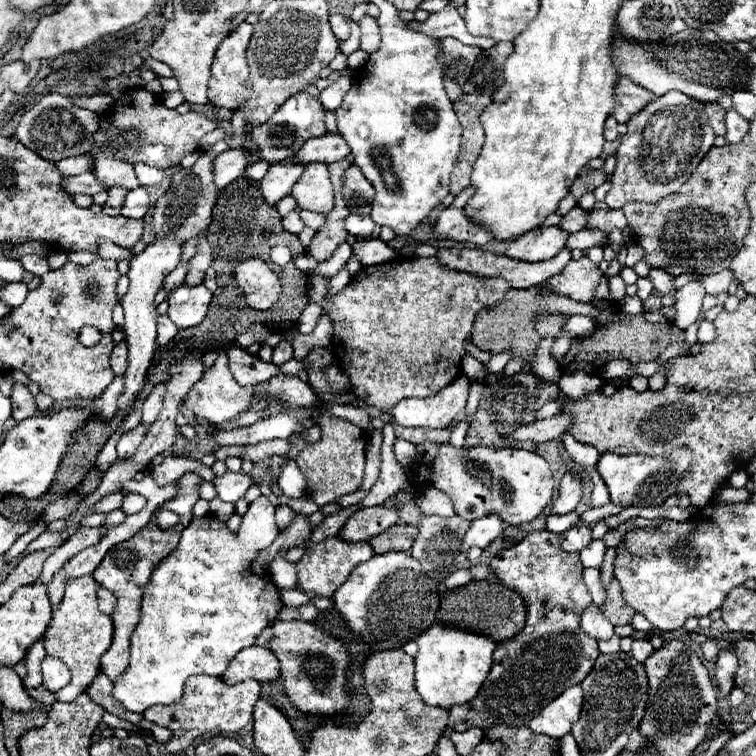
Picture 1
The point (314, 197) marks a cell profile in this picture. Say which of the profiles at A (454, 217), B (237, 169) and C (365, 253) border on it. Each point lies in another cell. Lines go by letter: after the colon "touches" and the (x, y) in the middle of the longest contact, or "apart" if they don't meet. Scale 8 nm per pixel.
A: apart
B: apart
C: apart

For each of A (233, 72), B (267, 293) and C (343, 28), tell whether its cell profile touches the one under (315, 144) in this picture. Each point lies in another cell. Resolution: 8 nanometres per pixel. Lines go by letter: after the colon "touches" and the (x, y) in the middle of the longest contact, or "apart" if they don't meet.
A: apart
B: apart
C: apart

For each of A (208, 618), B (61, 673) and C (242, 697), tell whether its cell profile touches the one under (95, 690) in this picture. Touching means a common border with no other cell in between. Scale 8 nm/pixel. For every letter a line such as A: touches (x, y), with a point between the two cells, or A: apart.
A: touches (121, 702)
B: apart
C: touches (149, 720)

